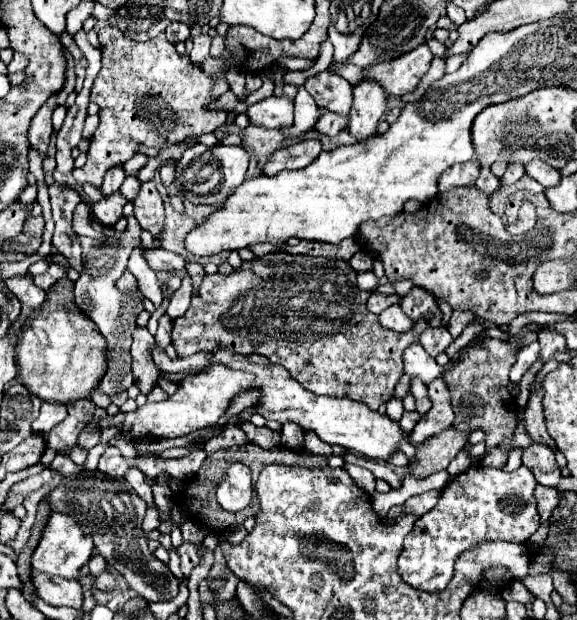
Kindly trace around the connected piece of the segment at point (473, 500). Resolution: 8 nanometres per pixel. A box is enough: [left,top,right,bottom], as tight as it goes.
[397,464,539,592]

